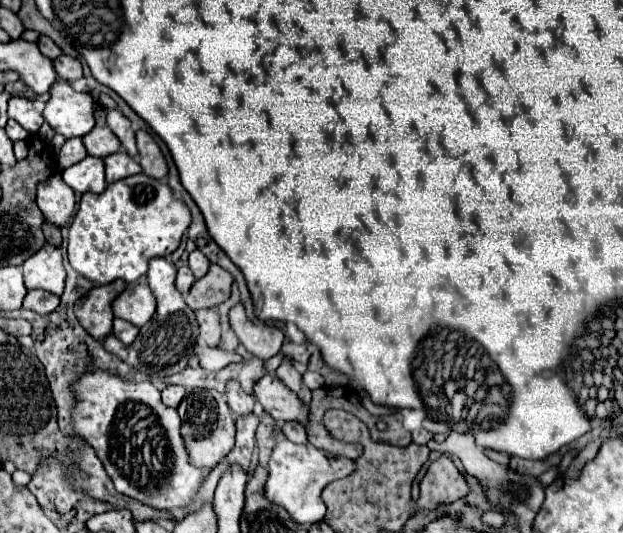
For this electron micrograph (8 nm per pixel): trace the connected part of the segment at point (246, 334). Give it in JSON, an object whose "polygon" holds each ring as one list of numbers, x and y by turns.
{"polygon":[[238,303,236,307,230,309,230,323,232,323,232,329,236,331,240,343,256,357,266,361,266,359,274,357,276,353,280,353,282,343,284,343,284,331,274,325,254,325,246,317,242,303]]}

